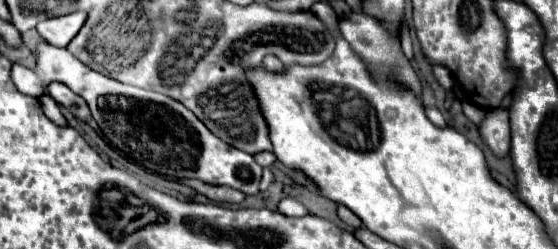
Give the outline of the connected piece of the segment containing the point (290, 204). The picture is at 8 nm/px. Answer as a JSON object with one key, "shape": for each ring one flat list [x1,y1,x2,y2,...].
{"shape":[[282,198,278,204,278,212,286,214,286,216,304,216,308,214,308,210,294,198]]}

